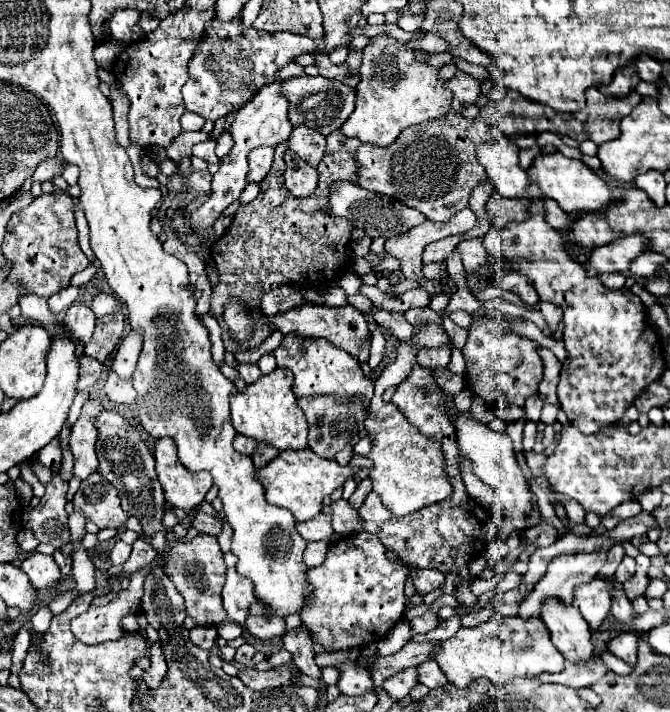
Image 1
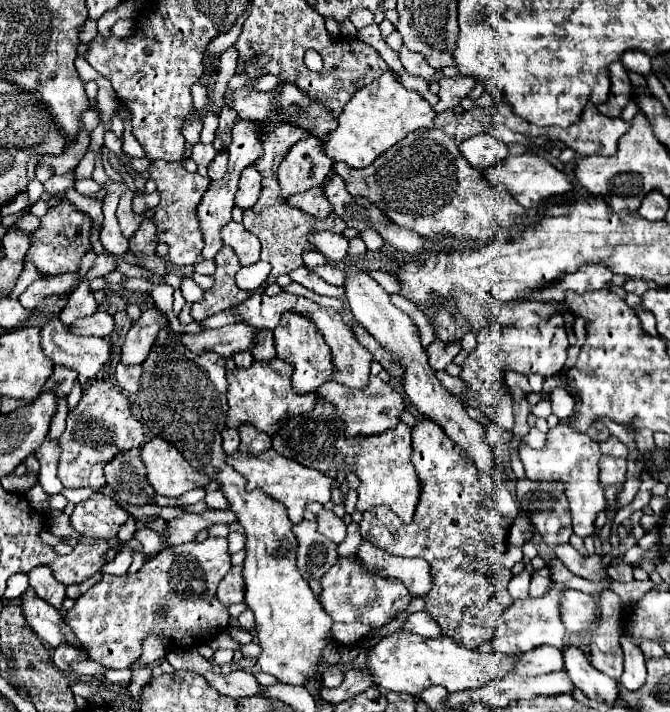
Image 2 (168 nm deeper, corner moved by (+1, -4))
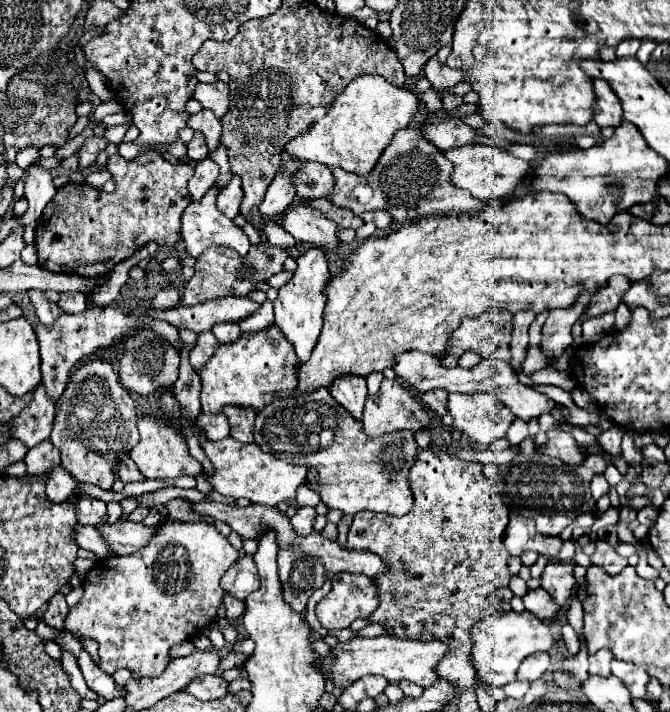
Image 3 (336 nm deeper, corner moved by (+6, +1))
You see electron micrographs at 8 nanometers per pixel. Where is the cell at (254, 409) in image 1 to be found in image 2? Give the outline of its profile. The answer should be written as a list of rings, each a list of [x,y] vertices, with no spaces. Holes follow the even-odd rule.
[[[273,358],[271,362],[253,360],[249,368],[235,368],[233,372],[229,372],[229,412],[225,424],[229,428],[239,428],[243,422],[251,422],[257,426],[257,430],[275,434],[275,430],[279,430],[281,422],[285,422],[287,418],[309,414],[311,408],[315,408],[315,394],[295,394],[291,388],[291,374],[293,366],[289,362],[283,362],[281,358]]]

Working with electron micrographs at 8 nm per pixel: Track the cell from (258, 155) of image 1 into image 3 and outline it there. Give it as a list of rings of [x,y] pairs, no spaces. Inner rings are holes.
[[[232,175],[230,183],[218,195],[218,209],[222,209],[222,213],[226,213],[226,217],[234,219],[238,215],[238,211],[240,211],[242,197],[244,197],[242,179],[238,175]]]

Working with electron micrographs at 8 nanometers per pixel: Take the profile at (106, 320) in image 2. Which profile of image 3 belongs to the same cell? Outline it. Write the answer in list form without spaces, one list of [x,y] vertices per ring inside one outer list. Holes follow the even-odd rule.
[[[32,289],[28,295],[30,295],[32,305],[36,307],[36,315],[38,315],[40,323],[44,323],[44,325],[54,325],[56,323],[56,317],[60,317],[64,313],[62,309],[58,309],[56,303],[50,303],[48,299],[44,299],[40,291],[34,291]]]

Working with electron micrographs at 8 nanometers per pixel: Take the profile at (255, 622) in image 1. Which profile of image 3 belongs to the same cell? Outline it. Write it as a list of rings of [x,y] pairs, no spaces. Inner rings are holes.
[[[224,595],[224,605],[226,605],[226,617],[230,621],[242,617],[242,613],[244,613],[244,603],[242,601],[238,601],[238,599],[230,597],[230,595]]]

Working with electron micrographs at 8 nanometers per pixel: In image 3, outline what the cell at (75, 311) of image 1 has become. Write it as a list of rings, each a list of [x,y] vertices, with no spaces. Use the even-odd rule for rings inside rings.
[[[62,293],[58,305],[66,313],[82,313],[86,309],[86,295],[84,293]]]

